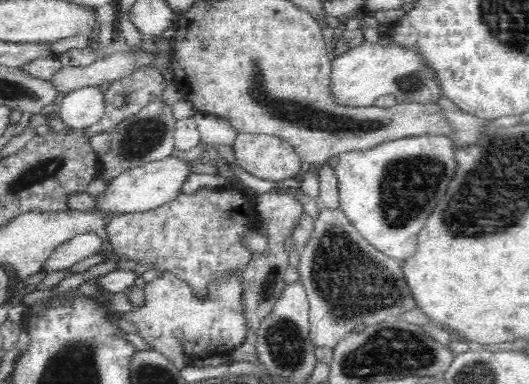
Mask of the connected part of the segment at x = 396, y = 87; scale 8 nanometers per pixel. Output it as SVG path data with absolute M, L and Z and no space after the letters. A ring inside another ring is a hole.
M366 42L331 60L331 98L341 106L367 107L384 96L396 96L398 102L436 103L442 97L431 69L416 51L405 50L398 43Z

